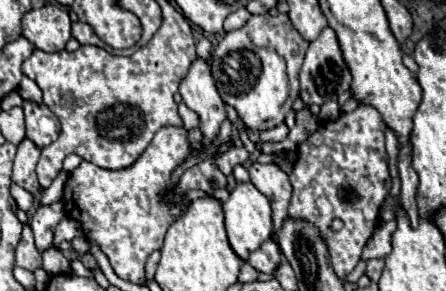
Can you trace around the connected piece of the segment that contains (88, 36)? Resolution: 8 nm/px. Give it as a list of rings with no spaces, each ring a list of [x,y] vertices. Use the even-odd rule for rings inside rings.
[[[74,22],[72,24],[72,36],[80,42],[80,44],[94,44],[94,46],[102,46],[102,48],[108,48],[106,44],[100,42],[100,38],[96,36],[96,32],[84,24],[84,22]]]

